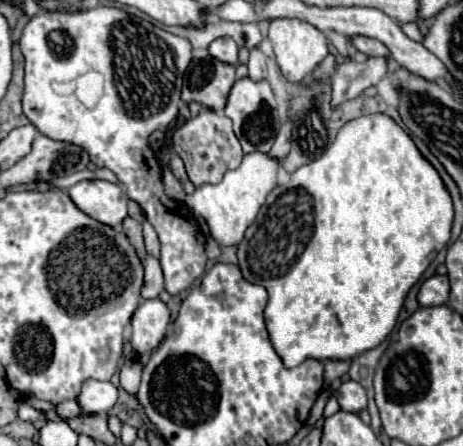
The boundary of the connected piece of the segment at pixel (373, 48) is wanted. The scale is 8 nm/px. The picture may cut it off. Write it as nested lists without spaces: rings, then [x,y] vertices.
[[[360,35],[350,37],[350,45],[352,45],[356,51],[360,51],[360,53],[364,53],[364,55],[368,55],[368,57],[388,55],[388,49],[386,49],[380,41],[376,41],[376,39],[372,39],[372,37],[360,37]]]

